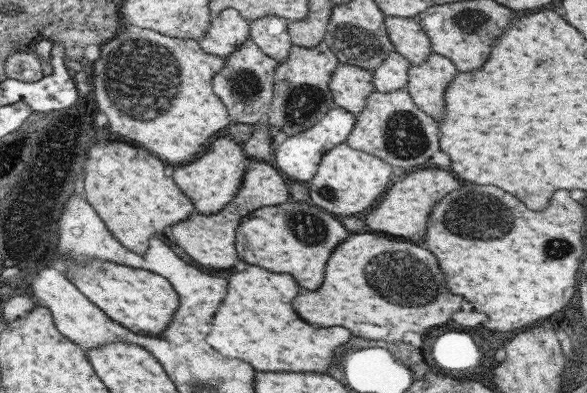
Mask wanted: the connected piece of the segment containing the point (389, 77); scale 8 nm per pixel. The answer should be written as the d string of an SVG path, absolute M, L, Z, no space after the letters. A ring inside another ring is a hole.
M395 49L384 58L372 71L373 84L376 90L390 93L407 87L408 68L412 63Z

